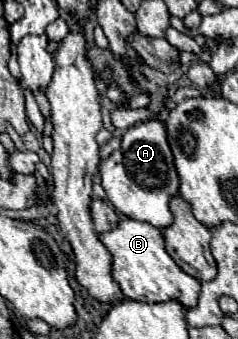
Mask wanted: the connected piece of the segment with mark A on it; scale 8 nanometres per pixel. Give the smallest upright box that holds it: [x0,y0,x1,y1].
[99,119,179,229]

